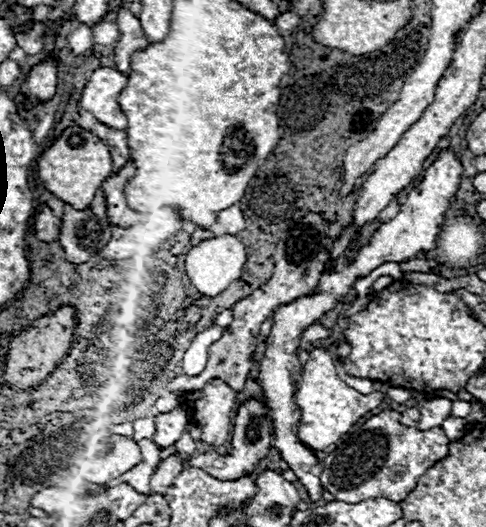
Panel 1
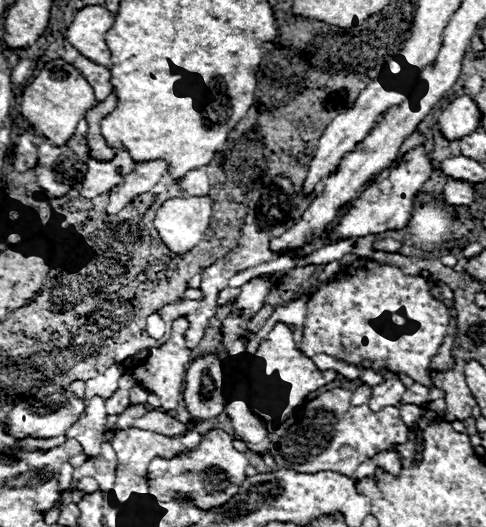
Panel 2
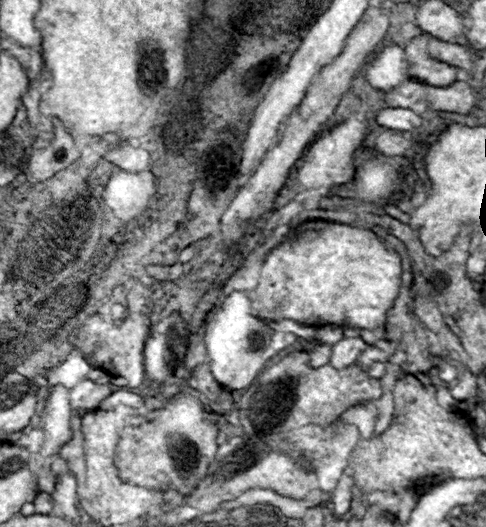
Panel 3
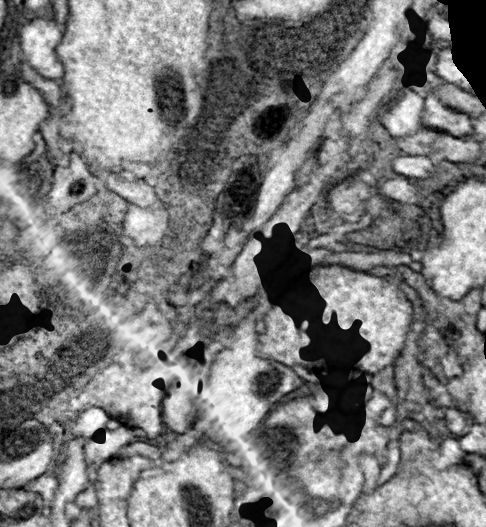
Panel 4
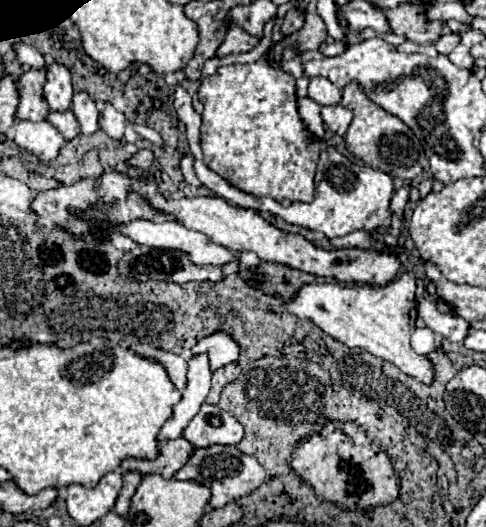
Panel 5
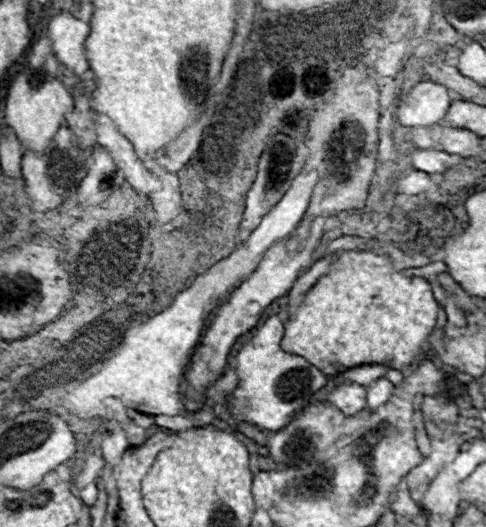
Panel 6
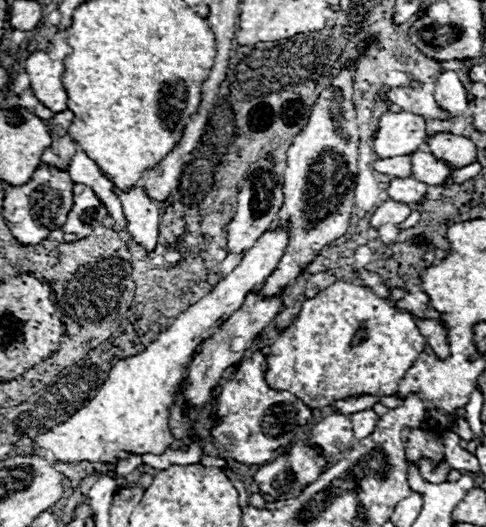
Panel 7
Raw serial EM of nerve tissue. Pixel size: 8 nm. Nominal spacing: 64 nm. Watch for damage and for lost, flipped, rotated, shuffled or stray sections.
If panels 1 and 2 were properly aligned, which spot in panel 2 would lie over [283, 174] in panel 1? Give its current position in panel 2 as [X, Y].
[258, 144]

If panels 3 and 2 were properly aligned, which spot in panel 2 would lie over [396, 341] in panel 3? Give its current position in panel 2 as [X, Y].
[435, 388]

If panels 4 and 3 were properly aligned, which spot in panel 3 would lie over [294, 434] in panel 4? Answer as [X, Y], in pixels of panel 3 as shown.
[288, 389]

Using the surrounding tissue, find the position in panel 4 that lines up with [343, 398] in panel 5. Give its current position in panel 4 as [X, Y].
[67, 327]

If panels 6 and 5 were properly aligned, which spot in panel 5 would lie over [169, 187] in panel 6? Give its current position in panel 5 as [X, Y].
[195, 358]

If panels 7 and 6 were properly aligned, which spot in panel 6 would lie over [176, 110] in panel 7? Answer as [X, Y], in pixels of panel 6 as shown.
[199, 72]

